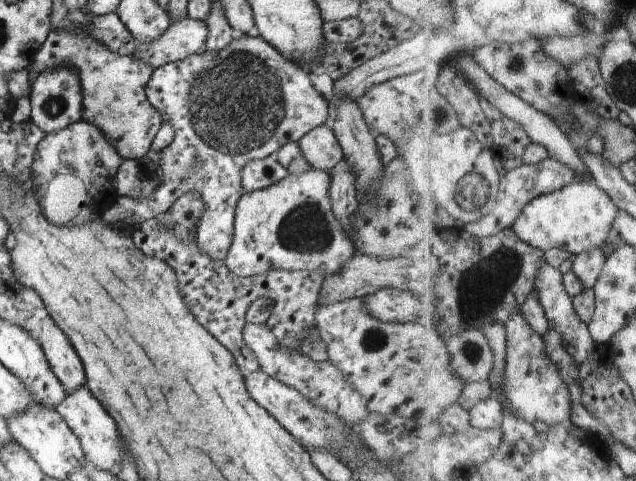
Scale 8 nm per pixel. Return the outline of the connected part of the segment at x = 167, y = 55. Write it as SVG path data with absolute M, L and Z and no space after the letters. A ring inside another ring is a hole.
M186 16L184 19L174 21L152 42L138 42L132 58L158 69L164 64L188 58L196 52L202 54L206 51L208 27L206 23Z

